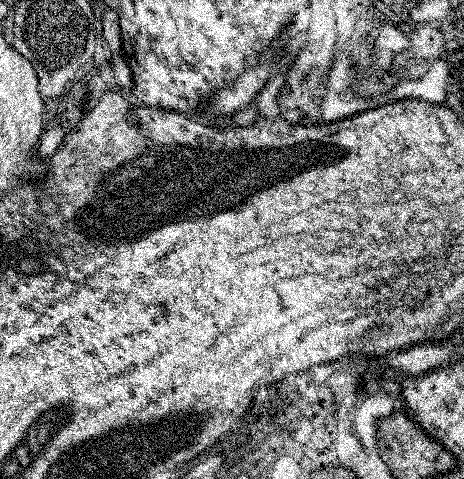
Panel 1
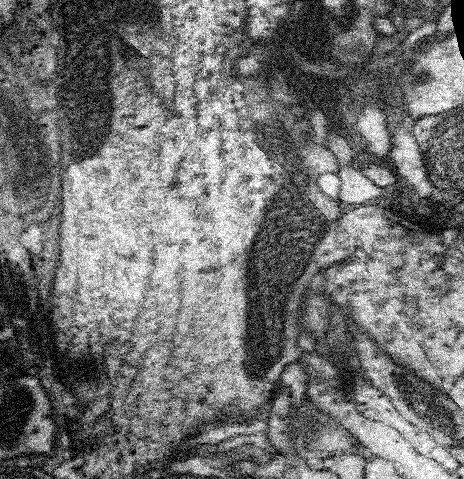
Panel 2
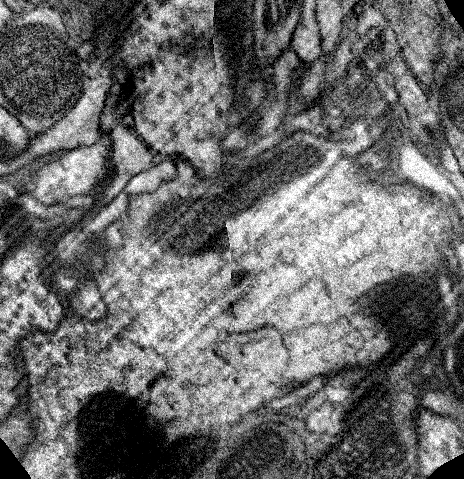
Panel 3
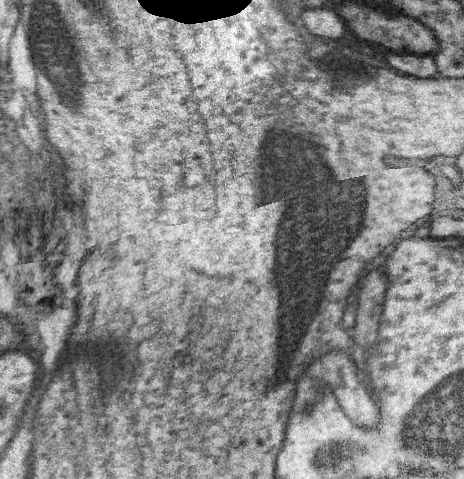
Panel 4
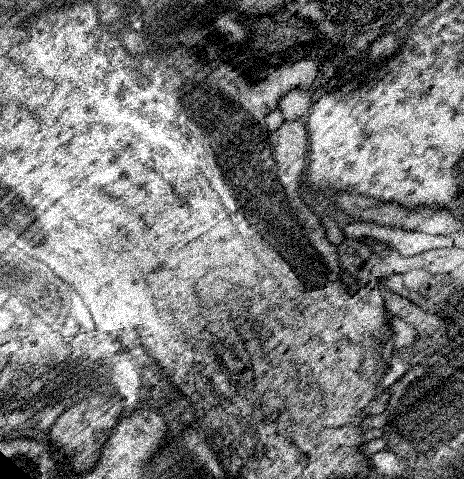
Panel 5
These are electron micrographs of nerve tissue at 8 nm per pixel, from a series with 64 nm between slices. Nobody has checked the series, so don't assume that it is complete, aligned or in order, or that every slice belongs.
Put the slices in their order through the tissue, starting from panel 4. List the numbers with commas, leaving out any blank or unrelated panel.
4, 1, 5, 2, 3

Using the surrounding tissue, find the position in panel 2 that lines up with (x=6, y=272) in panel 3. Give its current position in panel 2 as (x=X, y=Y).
(x=306, y=16)

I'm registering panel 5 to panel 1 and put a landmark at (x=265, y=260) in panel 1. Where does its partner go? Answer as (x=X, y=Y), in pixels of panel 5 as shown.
(x=192, y=253)

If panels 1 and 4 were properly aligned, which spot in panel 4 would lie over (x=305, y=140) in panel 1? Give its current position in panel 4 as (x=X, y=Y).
(x=297, y=369)

